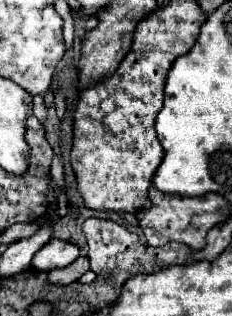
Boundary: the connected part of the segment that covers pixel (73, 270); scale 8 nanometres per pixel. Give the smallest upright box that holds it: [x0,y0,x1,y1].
[48,256,90,286]

